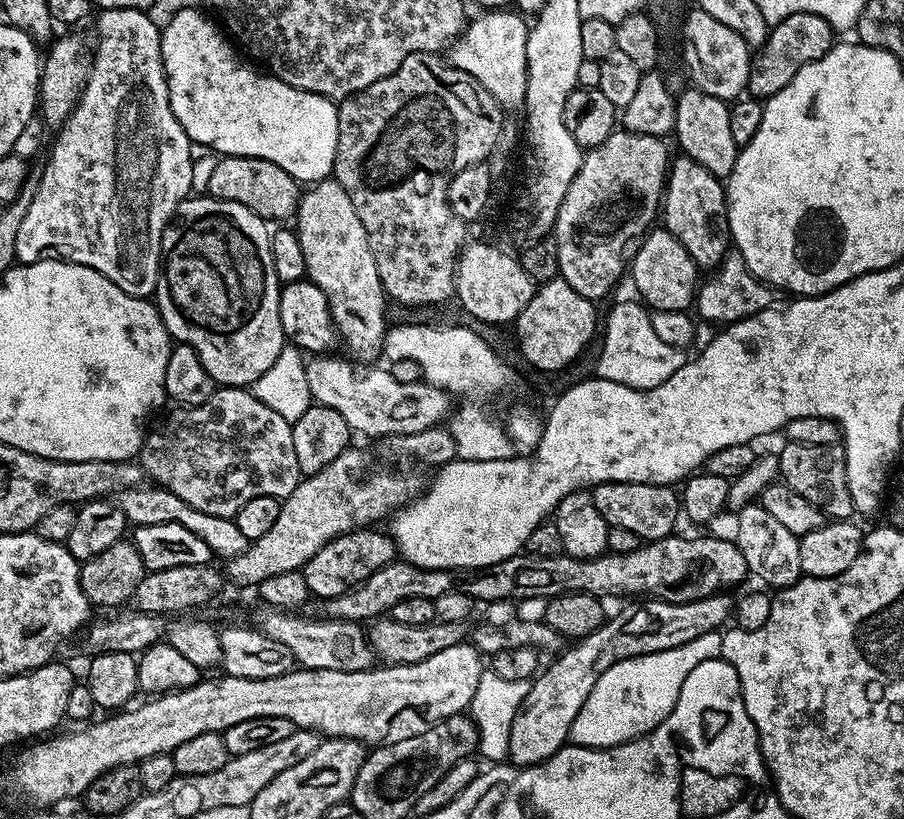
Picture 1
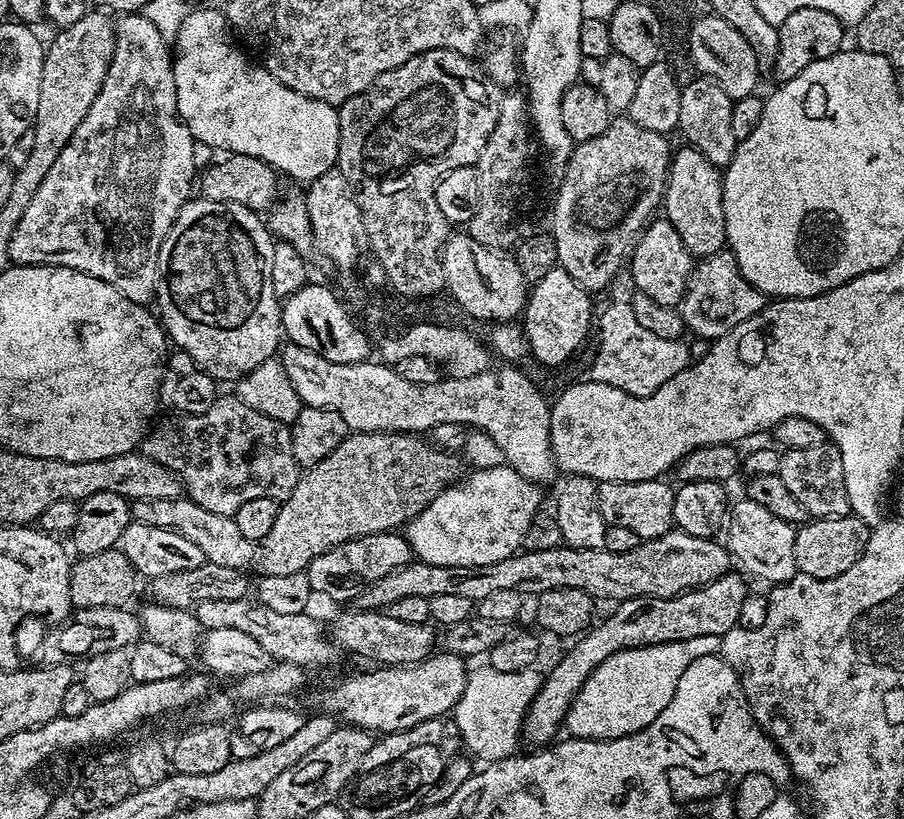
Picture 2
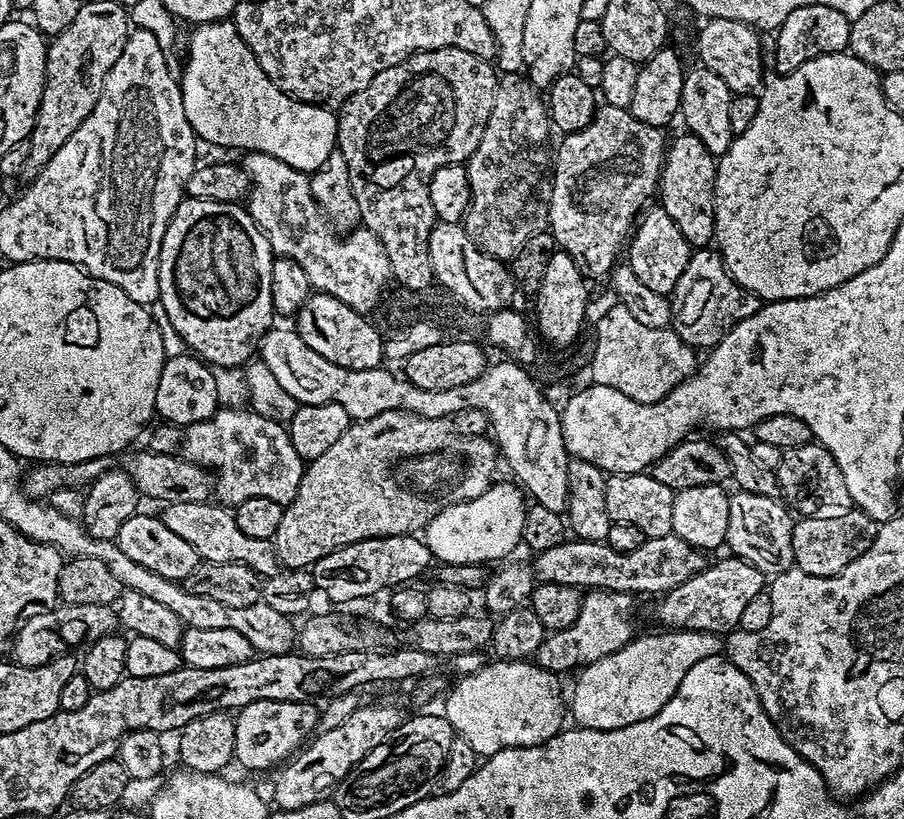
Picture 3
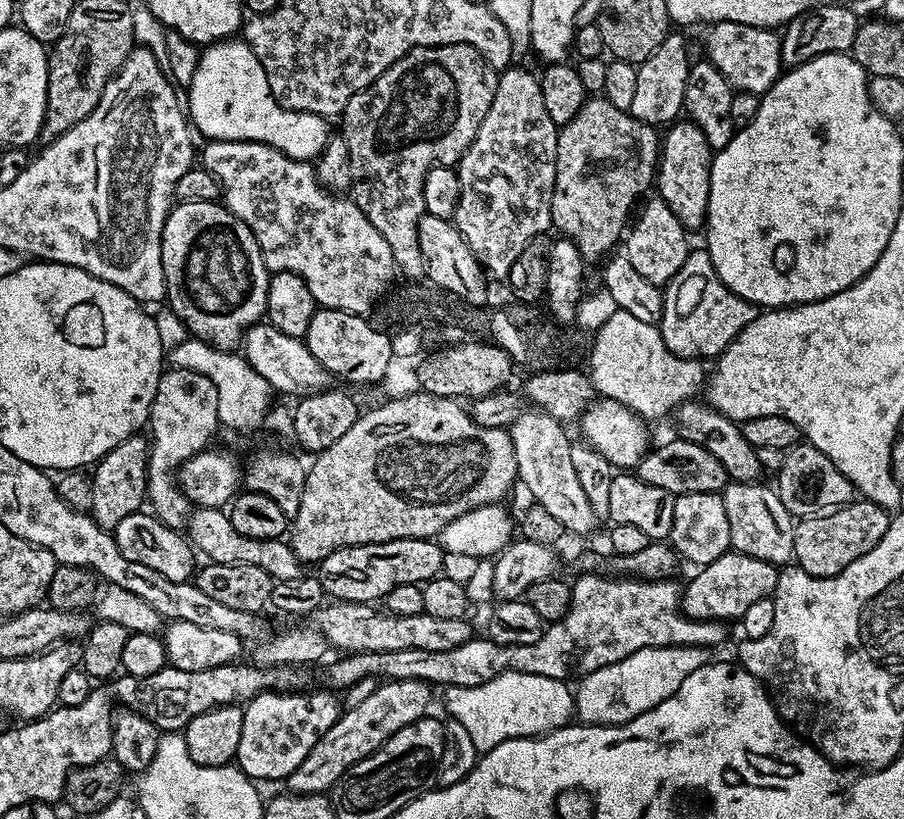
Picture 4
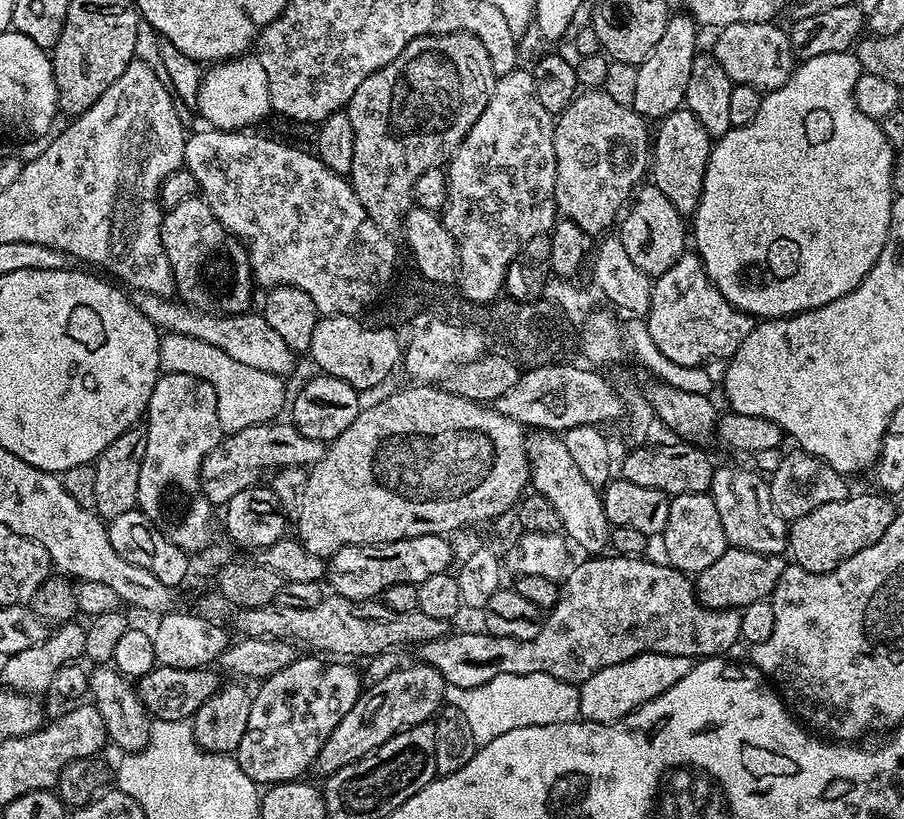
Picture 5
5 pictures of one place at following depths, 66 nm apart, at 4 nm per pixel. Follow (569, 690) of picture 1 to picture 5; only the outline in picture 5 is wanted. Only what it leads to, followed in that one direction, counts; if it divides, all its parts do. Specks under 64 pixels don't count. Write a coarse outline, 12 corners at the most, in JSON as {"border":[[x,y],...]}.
{"border":[[729,547],[694,580],[707,608],[769,599],[783,555]]}

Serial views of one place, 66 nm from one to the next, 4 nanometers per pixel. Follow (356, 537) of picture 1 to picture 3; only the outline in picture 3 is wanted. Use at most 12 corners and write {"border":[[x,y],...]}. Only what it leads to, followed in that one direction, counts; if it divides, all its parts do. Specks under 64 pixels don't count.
{"border":[[419,535],[342,546],[313,564],[344,604],[411,585],[434,557]]}

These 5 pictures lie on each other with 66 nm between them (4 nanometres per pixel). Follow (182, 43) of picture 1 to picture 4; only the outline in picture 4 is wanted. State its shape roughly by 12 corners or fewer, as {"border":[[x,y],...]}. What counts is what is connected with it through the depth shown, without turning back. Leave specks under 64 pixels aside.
{"border":[[242,38],[200,52],[191,127],[315,161],[329,121],[283,108]]}

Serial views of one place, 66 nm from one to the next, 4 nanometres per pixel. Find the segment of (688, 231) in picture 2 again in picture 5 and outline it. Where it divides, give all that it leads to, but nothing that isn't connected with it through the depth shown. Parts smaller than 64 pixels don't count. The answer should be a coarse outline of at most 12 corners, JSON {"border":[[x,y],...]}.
{"border":[[688,108],[659,121],[650,180],[695,213],[713,137]]}

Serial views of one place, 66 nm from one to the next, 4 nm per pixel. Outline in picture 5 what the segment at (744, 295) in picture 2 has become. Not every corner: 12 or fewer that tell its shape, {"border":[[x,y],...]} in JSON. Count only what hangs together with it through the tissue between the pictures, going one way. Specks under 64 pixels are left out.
{"border":[[685,251],[655,277],[646,323],[686,367],[731,360],[753,317]]}

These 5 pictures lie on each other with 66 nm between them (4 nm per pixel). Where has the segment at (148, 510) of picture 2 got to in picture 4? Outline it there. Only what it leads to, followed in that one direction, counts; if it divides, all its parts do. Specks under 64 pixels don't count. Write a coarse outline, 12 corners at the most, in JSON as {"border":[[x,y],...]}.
{"border":[[193,507],[186,536],[211,563],[305,575],[287,539],[246,538],[224,508]]}

